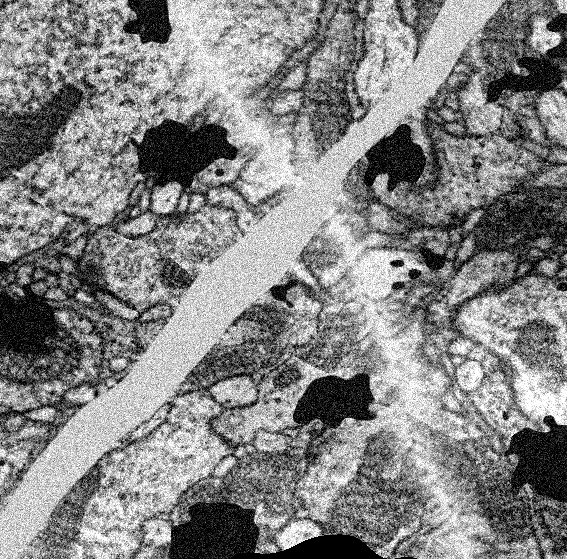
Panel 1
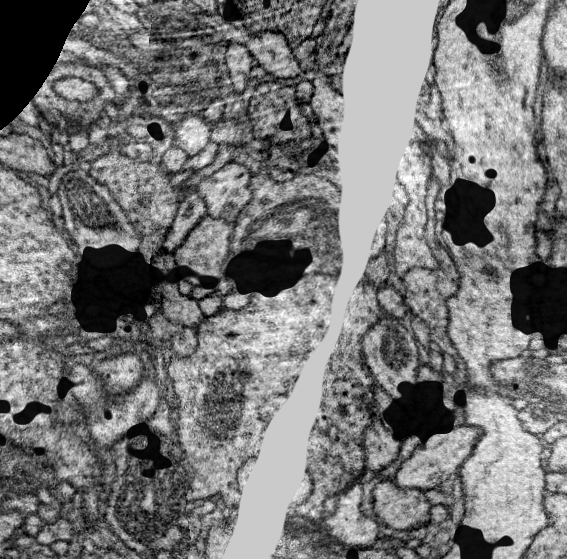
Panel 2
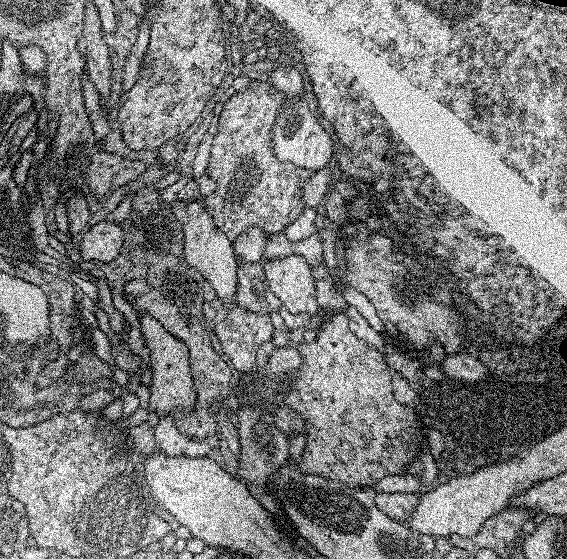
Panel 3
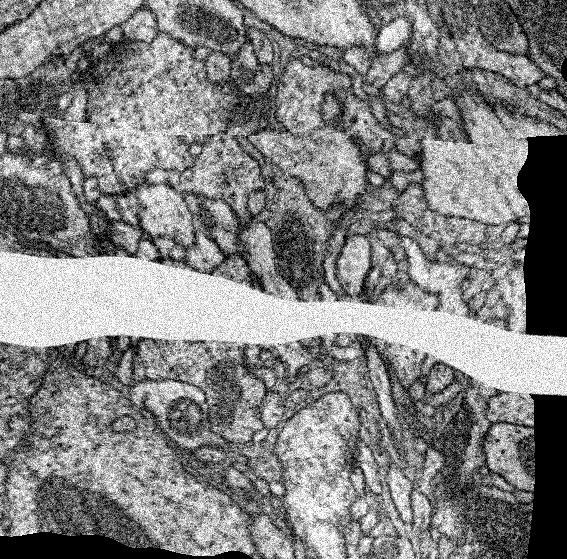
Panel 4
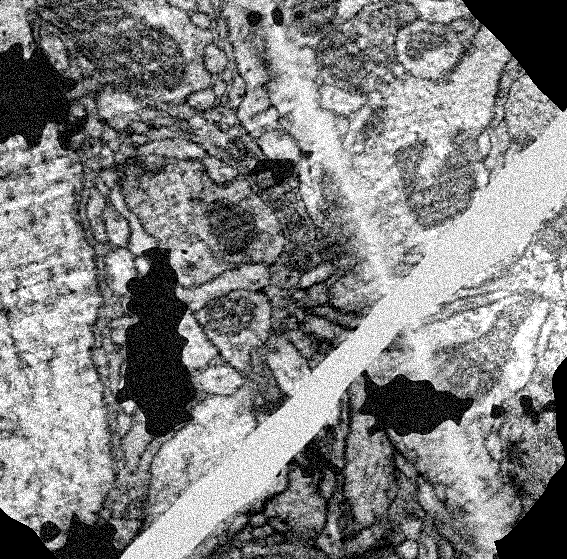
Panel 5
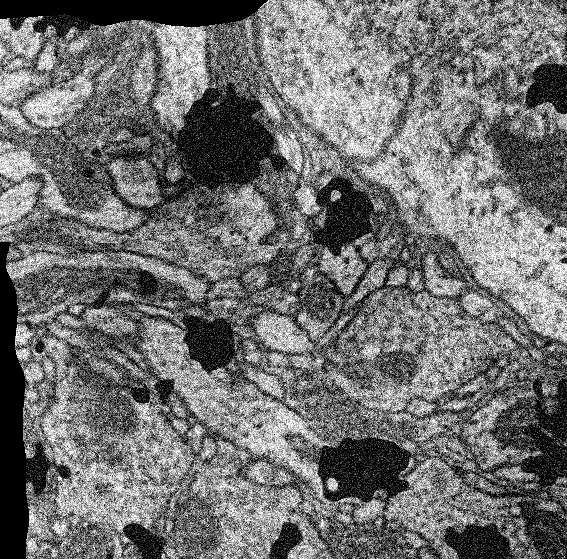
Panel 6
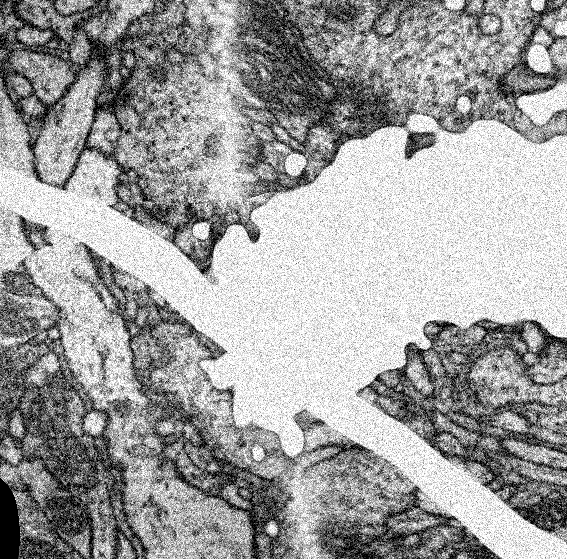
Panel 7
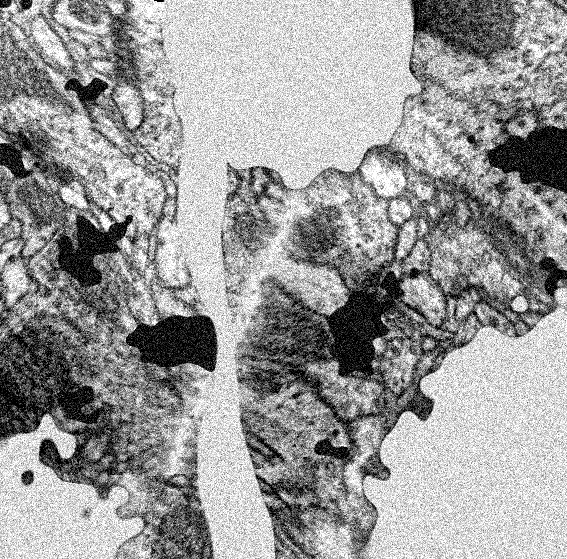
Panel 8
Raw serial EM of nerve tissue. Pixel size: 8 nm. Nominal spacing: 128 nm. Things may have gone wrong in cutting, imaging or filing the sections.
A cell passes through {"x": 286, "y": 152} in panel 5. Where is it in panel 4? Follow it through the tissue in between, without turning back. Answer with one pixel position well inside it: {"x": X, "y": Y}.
{"x": 352, "y": 270}

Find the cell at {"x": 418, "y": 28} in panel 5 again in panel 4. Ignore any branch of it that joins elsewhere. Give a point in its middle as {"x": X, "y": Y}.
{"x": 516, "y": 284}

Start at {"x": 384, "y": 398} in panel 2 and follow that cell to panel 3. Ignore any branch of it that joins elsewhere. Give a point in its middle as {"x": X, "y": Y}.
{"x": 285, "y": 418}

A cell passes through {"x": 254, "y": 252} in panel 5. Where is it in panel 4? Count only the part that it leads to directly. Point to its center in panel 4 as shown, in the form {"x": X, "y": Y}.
{"x": 214, "y": 367}

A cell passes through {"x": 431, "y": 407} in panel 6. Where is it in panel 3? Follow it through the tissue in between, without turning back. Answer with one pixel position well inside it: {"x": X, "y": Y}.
{"x": 189, "y": 191}

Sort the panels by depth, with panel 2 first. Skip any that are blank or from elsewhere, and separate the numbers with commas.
2, 7, 4, 3, 8, 6, 1, 5

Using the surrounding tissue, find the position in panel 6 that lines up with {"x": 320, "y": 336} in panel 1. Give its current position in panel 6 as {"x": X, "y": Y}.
{"x": 322, "y": 394}

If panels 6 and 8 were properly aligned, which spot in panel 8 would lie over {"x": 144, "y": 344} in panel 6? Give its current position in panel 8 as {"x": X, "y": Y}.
{"x": 306, "y": 504}

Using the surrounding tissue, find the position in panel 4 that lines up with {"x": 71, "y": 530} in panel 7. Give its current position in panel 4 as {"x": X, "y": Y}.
{"x": 503, "y": 19}

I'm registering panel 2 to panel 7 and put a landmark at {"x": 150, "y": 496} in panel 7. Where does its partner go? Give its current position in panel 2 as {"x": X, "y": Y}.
{"x": 501, "y": 167}

